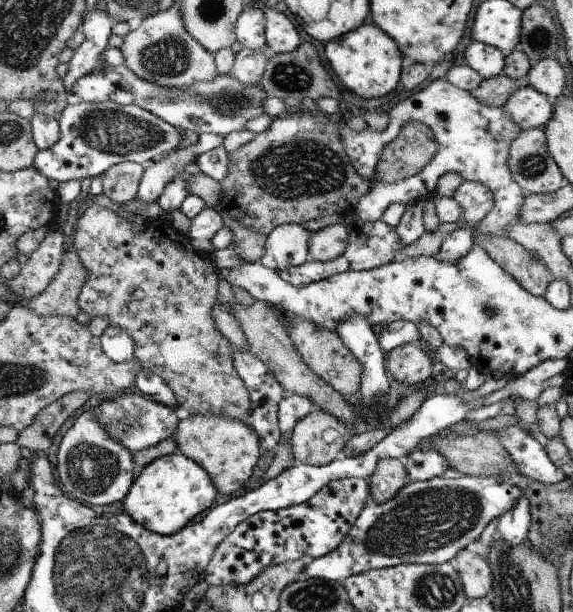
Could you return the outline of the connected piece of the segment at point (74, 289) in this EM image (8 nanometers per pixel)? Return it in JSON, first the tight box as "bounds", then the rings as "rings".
{"bounds":[26,250,87,318],"rings":[[[67,250],[49,287],[26,304],[33,313],[42,317],[62,315],[76,318],[80,312],[78,297],[86,278],[87,270],[79,256],[74,250]]]}

